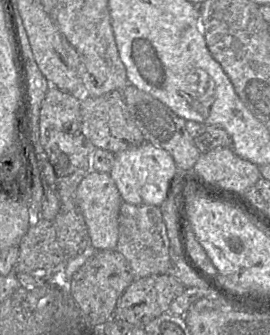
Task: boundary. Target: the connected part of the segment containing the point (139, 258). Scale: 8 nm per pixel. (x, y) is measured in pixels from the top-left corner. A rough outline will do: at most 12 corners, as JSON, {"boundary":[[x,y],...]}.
{"boundary":[[123,201],[116,250],[134,278],[168,274],[160,207]]}

